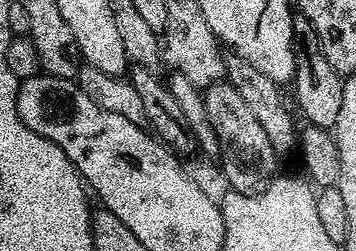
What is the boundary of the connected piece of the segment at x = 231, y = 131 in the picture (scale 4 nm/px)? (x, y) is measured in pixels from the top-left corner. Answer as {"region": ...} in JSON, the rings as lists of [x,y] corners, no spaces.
{"region":[[[229,82],[211,84],[205,89],[204,99],[208,110],[208,122],[212,122],[212,130],[216,130],[220,161],[222,160],[222,176],[230,183],[229,191],[245,196],[260,194],[276,179],[280,163],[278,153],[272,150],[272,144],[268,142],[268,134],[264,134],[264,126],[260,126],[260,121],[252,114],[248,102],[244,102],[244,98],[236,94]]]}

